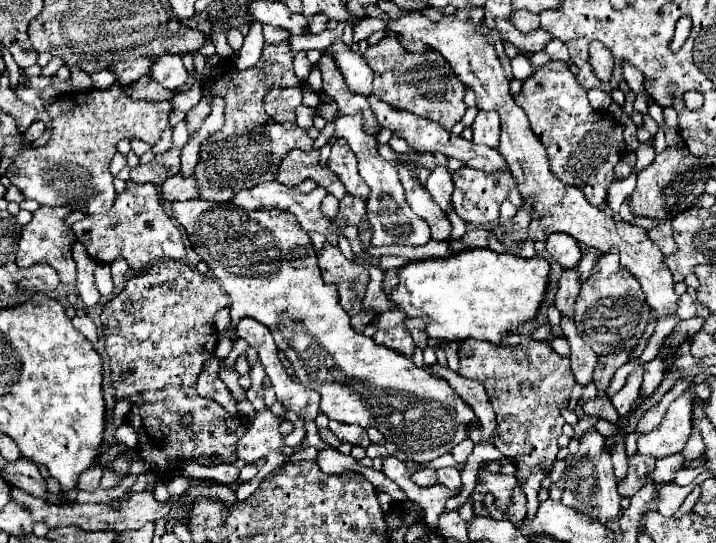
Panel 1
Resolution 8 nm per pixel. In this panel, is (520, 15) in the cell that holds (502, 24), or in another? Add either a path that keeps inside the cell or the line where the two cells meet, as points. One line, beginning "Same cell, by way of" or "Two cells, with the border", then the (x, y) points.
Two cells, with the border (512, 21), (514, 29), (520, 30), (524, 33), (532, 32), (533, 30), (536, 30), (540, 27)

